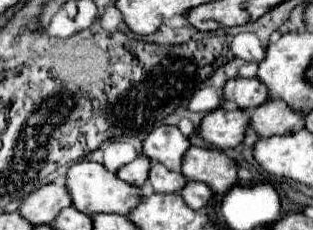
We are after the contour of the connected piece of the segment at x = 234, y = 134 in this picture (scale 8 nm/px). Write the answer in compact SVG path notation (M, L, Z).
M218 107L202 119L200 135L216 149L238 147L244 141L250 117L238 107Z

